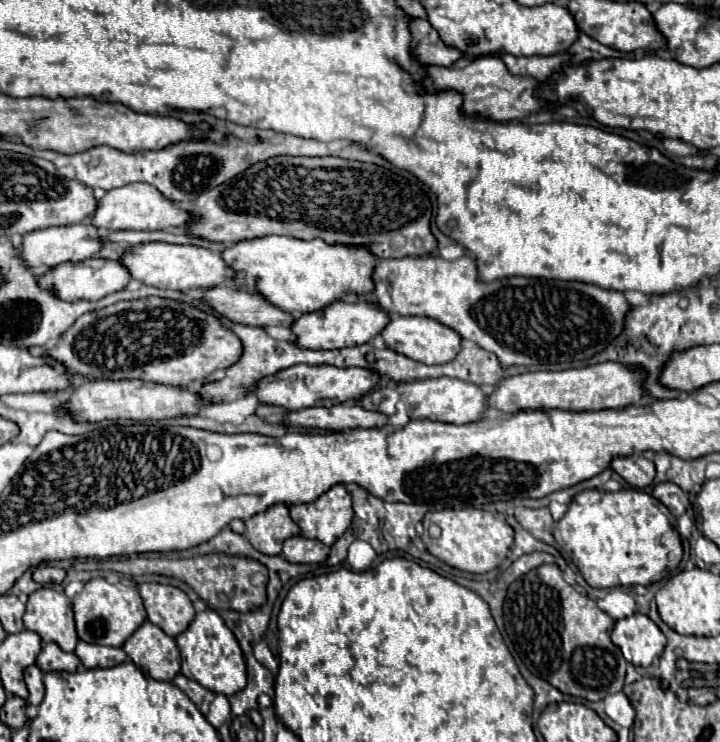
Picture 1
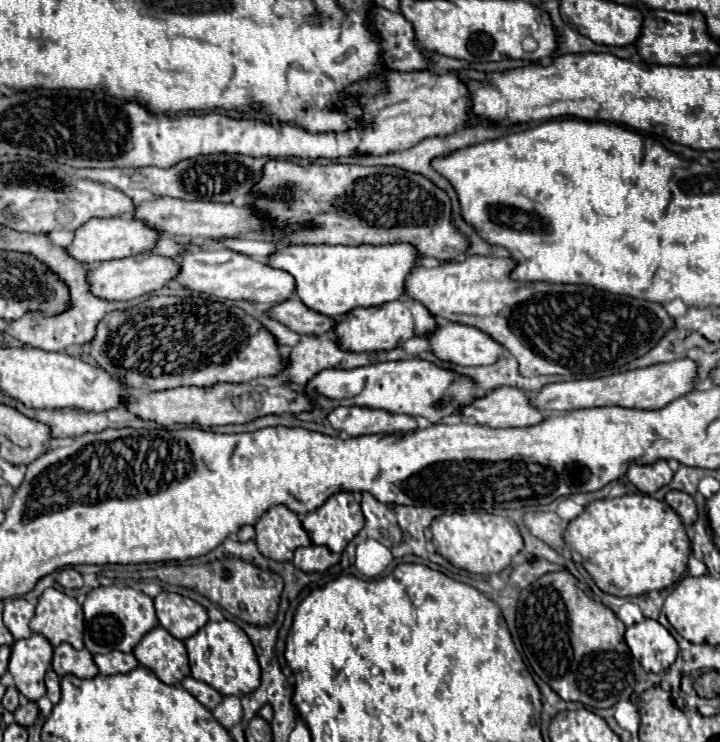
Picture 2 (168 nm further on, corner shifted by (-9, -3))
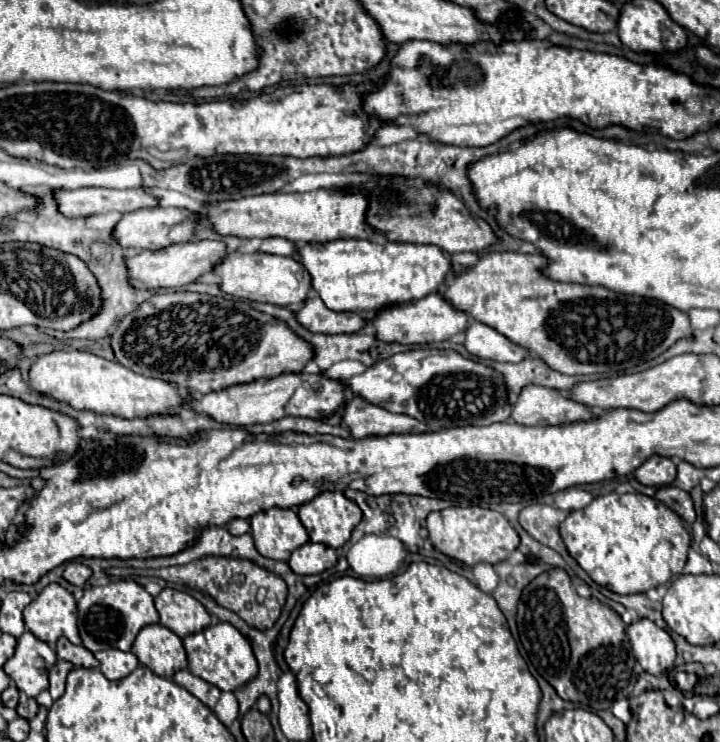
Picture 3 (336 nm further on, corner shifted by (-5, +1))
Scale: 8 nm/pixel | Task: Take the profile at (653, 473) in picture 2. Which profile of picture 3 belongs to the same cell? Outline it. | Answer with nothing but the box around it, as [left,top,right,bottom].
[636,455,676,487]

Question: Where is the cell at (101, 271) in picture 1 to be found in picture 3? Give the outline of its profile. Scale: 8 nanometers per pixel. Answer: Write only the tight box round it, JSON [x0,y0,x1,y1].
[128,239,226,289]

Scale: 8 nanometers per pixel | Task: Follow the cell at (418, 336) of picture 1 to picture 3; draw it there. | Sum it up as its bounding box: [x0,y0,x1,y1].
[464,321,530,363]

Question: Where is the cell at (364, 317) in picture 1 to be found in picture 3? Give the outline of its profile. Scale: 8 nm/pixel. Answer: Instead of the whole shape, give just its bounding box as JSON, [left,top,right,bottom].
[372,293,470,345]

